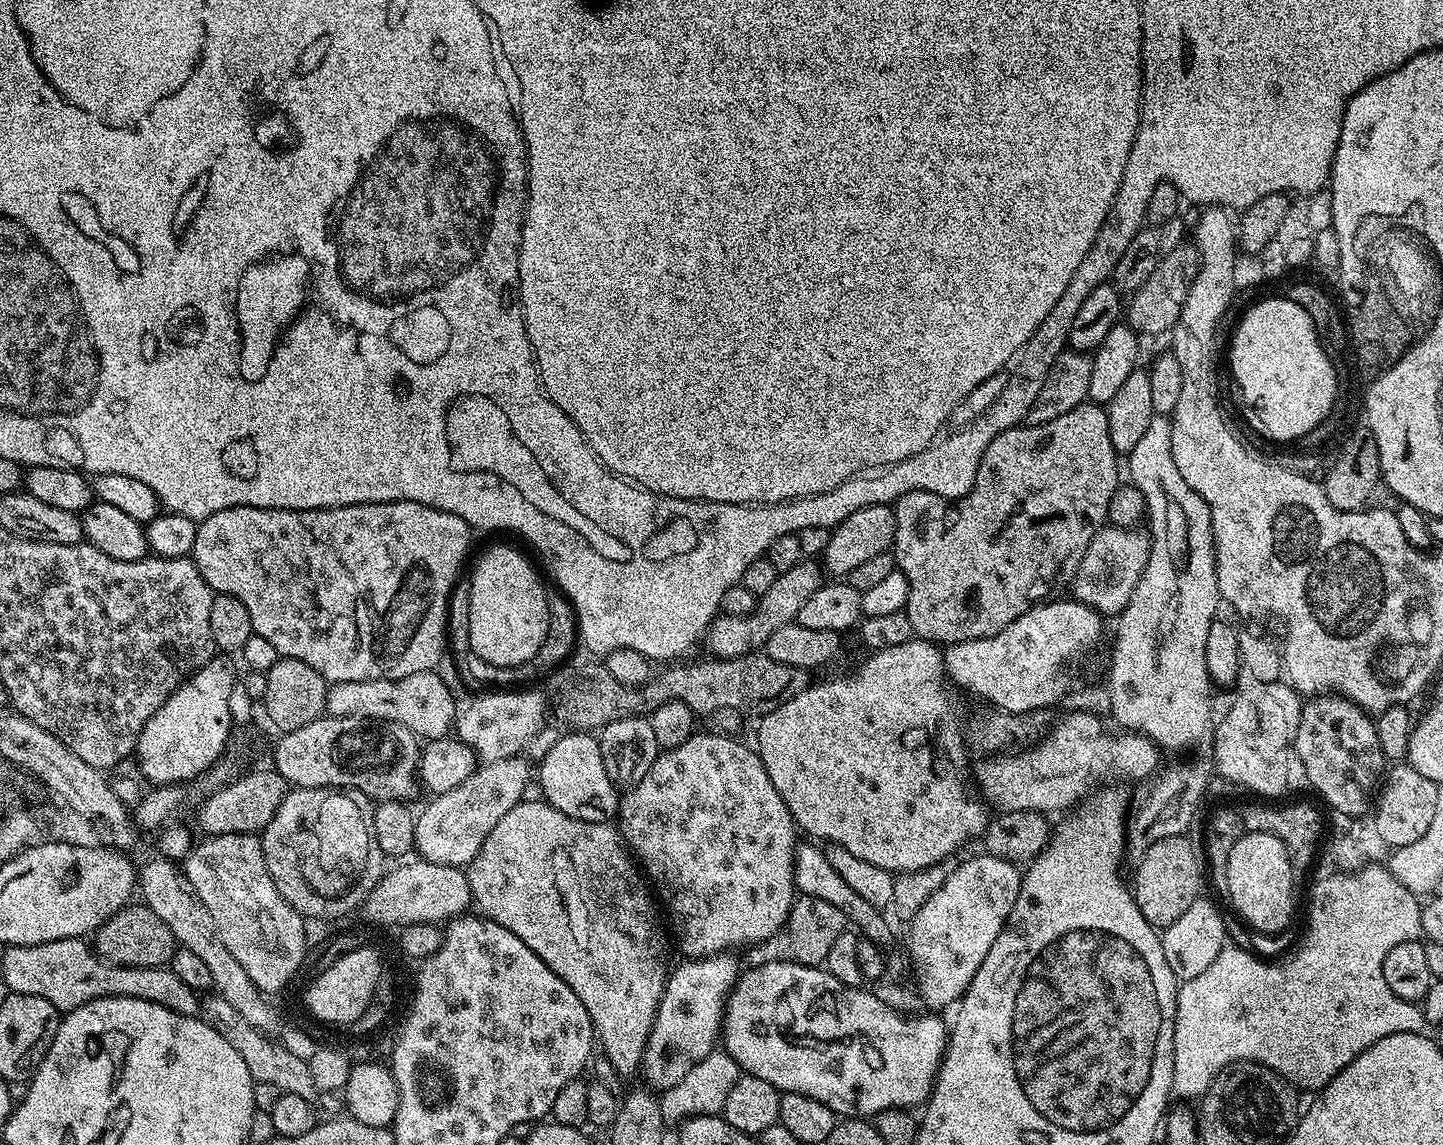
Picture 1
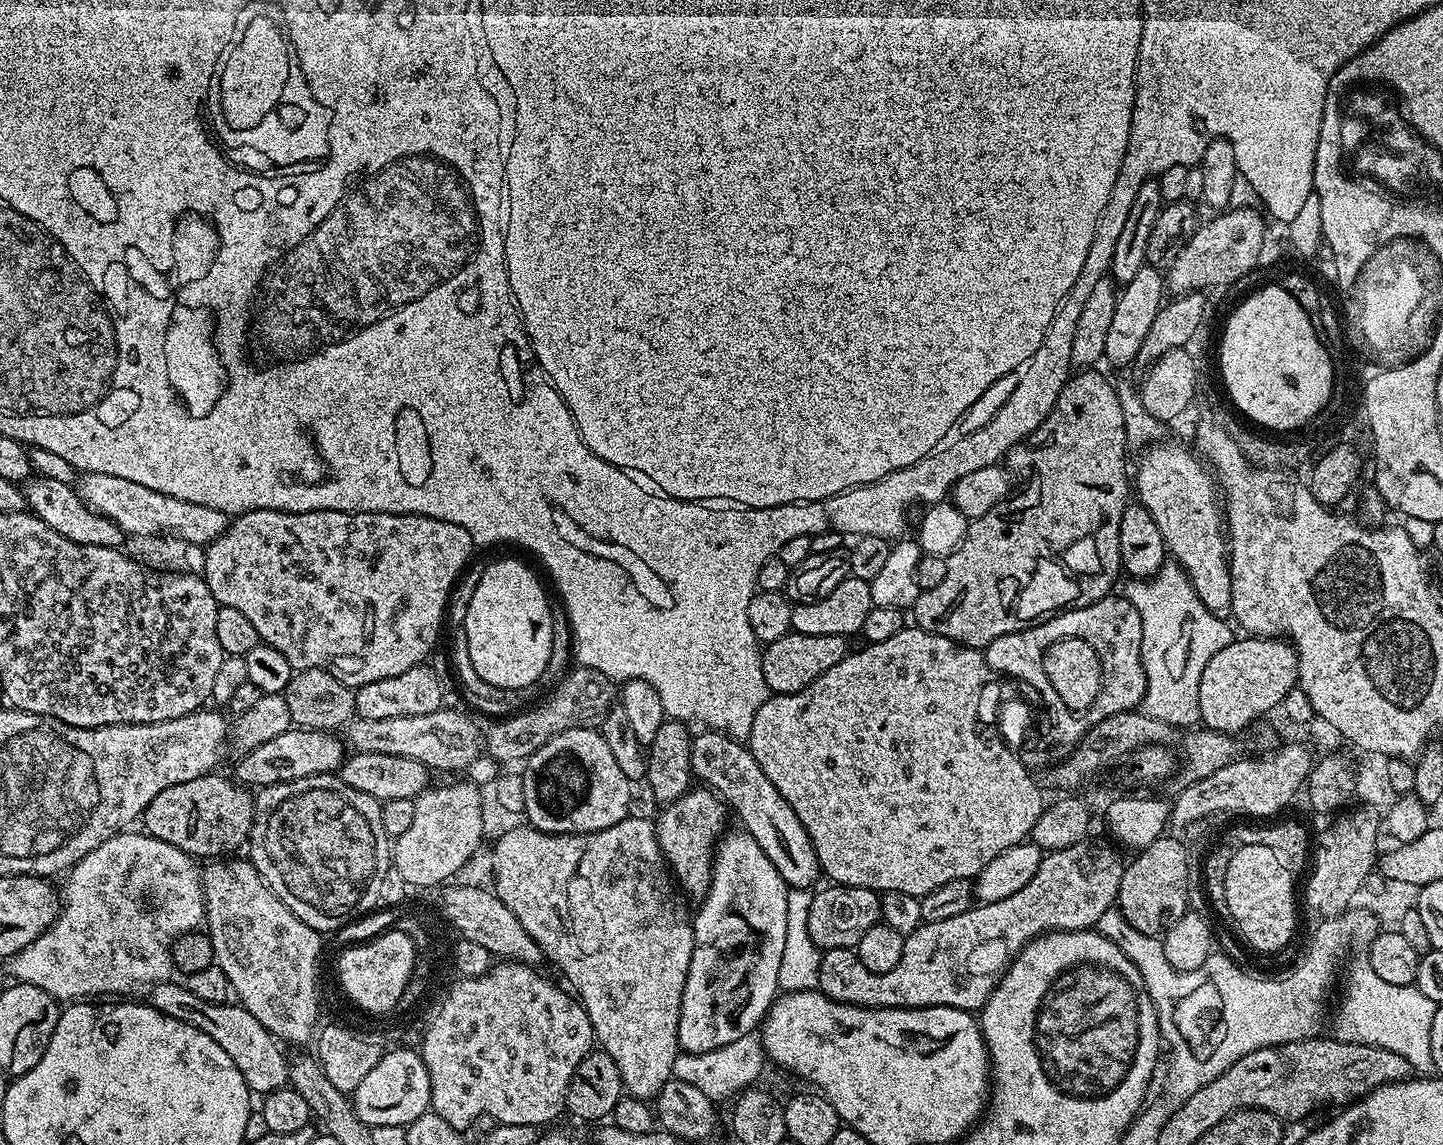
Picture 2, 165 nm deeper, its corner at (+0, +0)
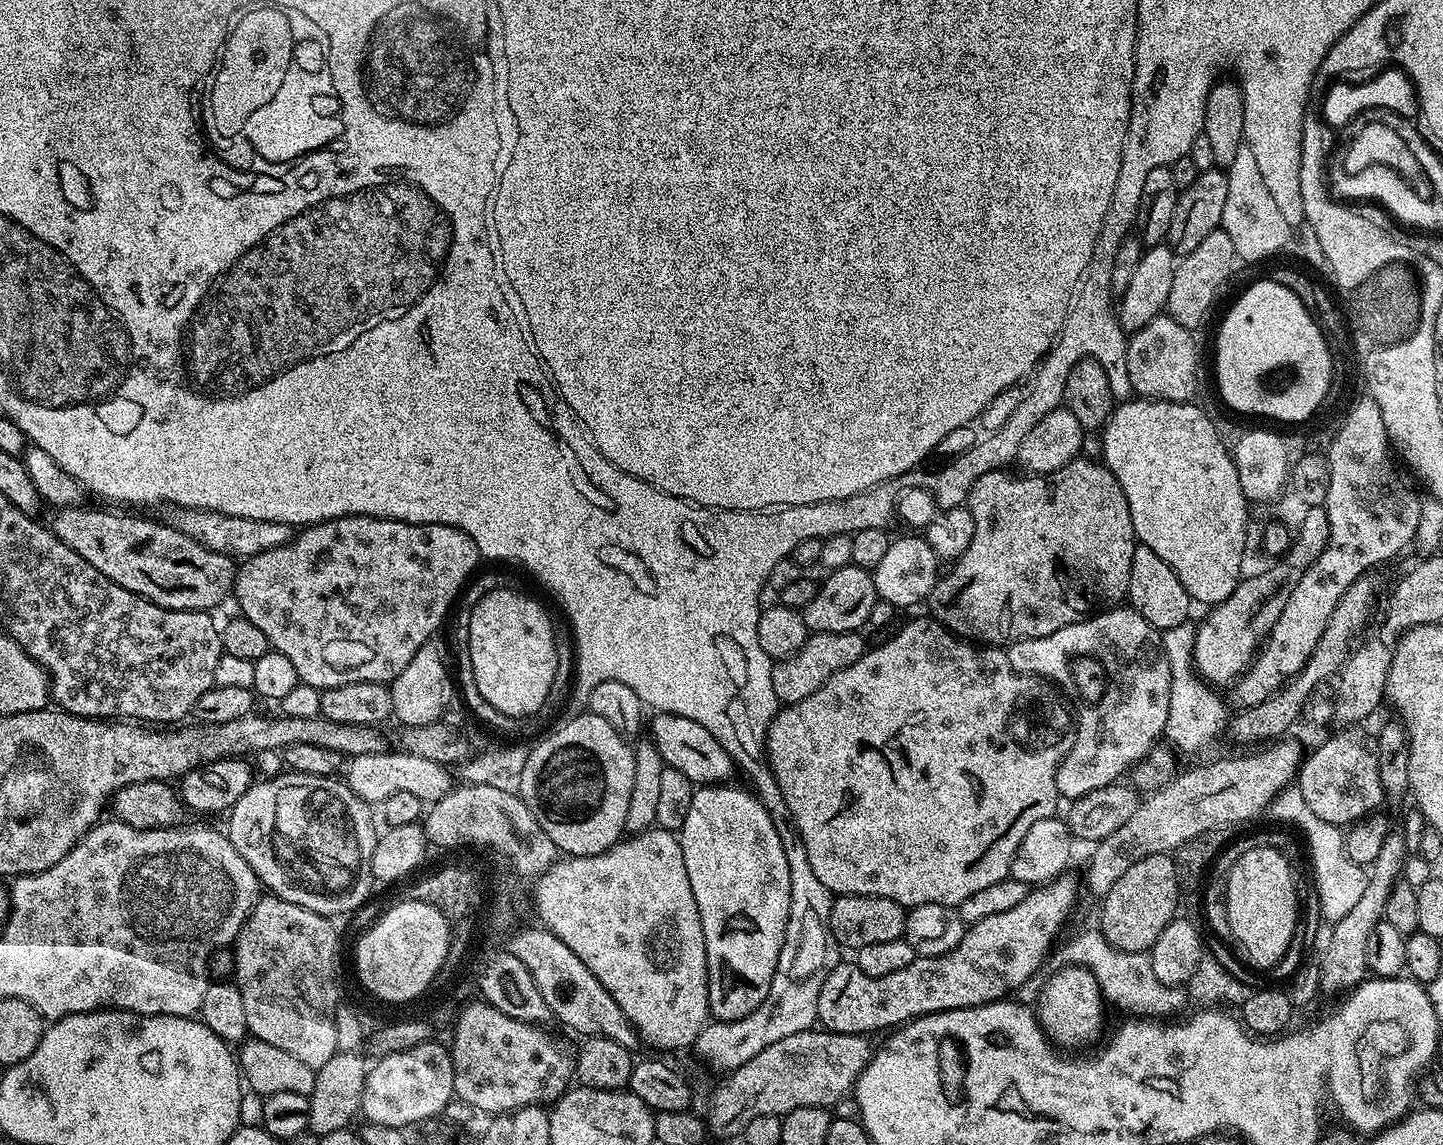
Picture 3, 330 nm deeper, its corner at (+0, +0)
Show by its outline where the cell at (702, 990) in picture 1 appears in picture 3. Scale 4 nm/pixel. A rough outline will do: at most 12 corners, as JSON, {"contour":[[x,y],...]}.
{"contour":[[695,789],[678,831],[712,1020],[770,994],[790,866],[759,796]]}

